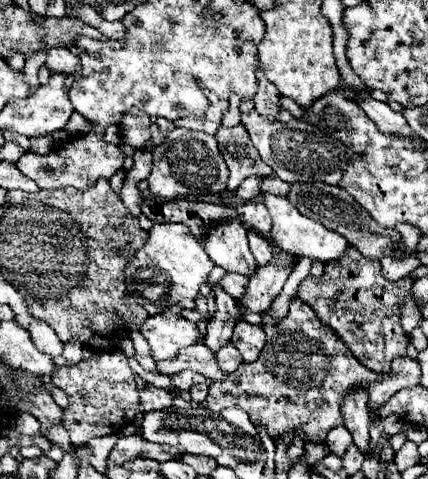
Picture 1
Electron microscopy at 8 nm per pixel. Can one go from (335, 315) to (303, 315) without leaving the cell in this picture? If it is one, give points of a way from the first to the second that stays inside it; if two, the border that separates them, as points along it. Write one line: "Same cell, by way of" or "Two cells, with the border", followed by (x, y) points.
Two cells, with the border (296, 295), (315, 311), (315, 314), (323, 324), (333, 329), (333, 332), (345, 342), (347, 348), (351, 350), (353, 356), (356, 356), (361, 364)

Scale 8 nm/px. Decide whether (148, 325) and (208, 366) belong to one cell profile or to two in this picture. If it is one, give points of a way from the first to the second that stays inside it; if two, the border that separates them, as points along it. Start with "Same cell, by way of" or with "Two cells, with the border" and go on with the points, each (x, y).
Two cells, with the border (157, 363), (174, 360), (174, 357), (176, 357), (176, 355), (183, 348), (188, 348), (189, 346), (194, 346), (195, 344), (204, 341)

